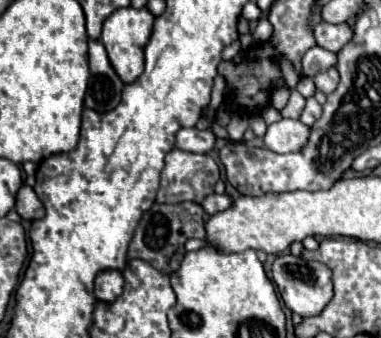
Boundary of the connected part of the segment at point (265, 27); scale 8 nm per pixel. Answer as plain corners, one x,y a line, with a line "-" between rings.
261,18
253,32
253,38
257,43
263,43
270,39
273,33
273,27
267,18

